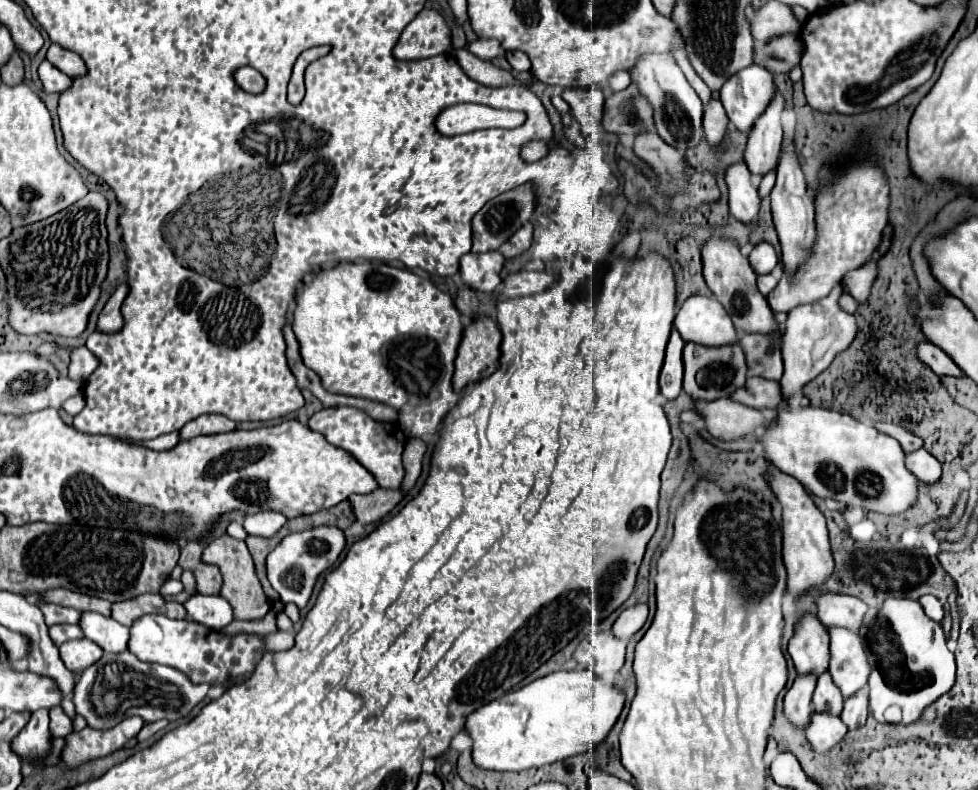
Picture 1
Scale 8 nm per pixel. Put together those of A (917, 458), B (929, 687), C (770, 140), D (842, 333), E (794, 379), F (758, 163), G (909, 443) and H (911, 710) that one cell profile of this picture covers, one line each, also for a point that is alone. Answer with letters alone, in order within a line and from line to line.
A
B H
C F
D E
G

